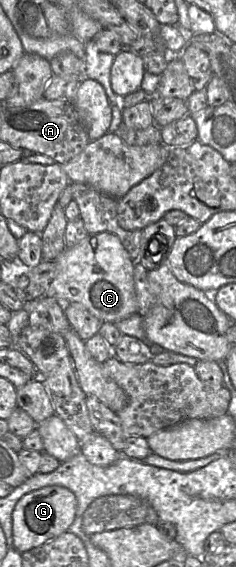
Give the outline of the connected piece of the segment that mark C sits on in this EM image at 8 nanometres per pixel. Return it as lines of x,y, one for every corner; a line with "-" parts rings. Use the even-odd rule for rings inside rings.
110,232
89,234
72,247
66,248
55,260
57,275
51,282
46,297
63,301
63,306
79,303
103,322
117,323
138,312
138,302
134,287
134,263
117,235

